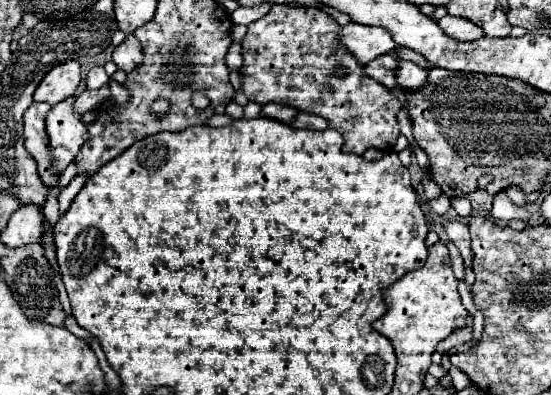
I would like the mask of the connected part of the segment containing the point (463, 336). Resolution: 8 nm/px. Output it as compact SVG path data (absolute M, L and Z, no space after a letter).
M469 316L467 326L461 328L461 330L455 330L447 340L443 340L443 342L437 346L437 350L439 350L439 352L447 352L447 350L451 350L451 348L455 348L455 346L463 346L463 344L467 344L467 342L471 340L471 332L473 332L471 326L473 326L473 318Z

